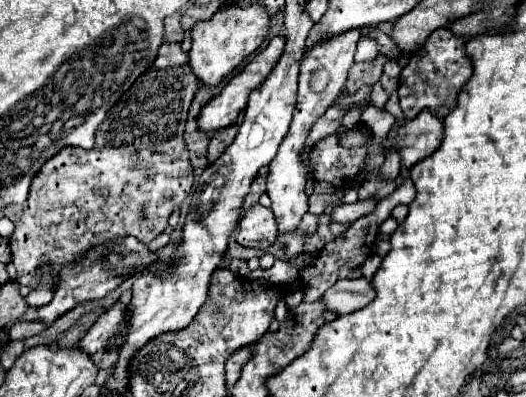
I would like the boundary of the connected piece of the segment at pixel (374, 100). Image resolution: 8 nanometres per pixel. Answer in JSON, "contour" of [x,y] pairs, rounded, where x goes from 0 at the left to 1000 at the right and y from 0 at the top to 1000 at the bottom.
{"contour":[[[713,209],[713,214],[709,214],[709,229],[705,229],[705,254],[702,254],[702,259],[728,275],[728,264],[732,264],[736,249],[740,249],[740,234],[736,234],[721,209]]]}

